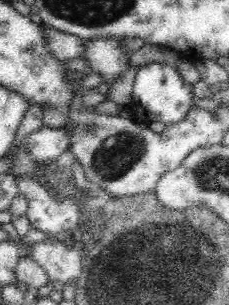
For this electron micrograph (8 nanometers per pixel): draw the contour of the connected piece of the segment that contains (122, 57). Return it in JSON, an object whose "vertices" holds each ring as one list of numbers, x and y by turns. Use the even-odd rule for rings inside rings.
{"vertices":[[99,38,95,42,83,41,86,54,82,56,91,63,91,68,85,73,101,73,106,79,105,82,110,78,111,83,121,78,123,67,129,64,129,56,124,48,119,47,120,41,122,40,118,38,105,38,105,40]]}

